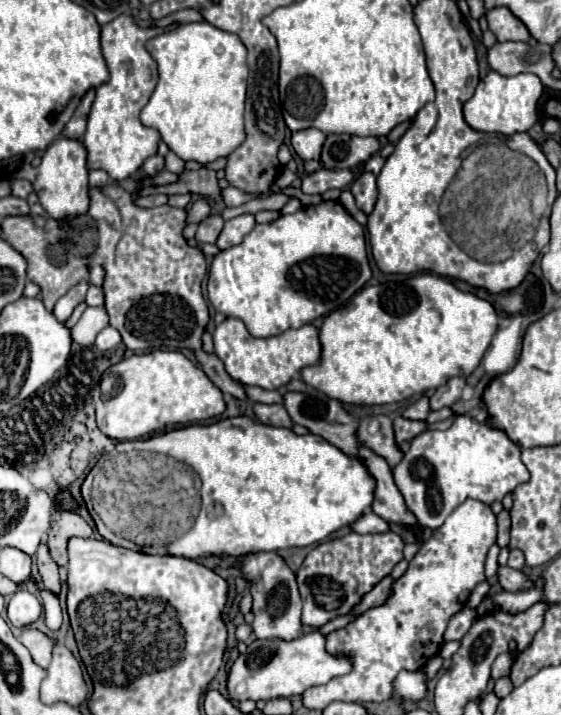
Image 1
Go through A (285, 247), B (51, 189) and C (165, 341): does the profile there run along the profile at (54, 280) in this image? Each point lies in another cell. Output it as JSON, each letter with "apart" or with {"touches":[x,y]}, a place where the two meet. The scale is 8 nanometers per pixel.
{"A":"apart","B":{"touches":[53,219]},"C":{"touches":[97,232]}}

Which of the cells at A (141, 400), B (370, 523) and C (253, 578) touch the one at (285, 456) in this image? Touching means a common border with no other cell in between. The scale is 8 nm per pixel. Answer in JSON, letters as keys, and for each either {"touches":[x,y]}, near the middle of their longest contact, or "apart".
{"A":{"touches":[170,429]},"B":{"touches":[359,517]},"C":{"touches":[256,552]}}

